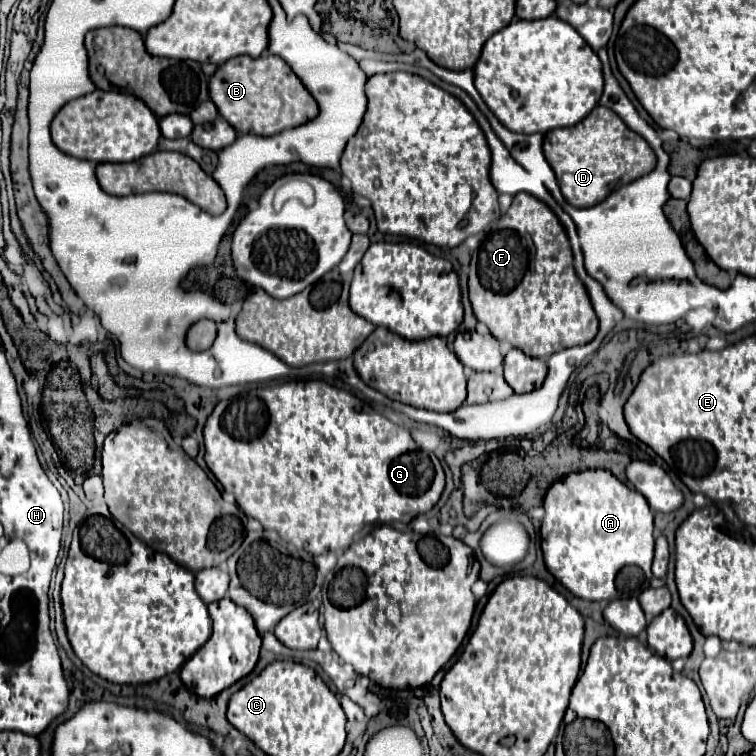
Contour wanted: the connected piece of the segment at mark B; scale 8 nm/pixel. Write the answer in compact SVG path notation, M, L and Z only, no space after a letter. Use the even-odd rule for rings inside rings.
M272 54L260 58L236 56L226 60L210 76L208 94L218 112L242 134L252 132L258 136L272 136L318 116L318 104L300 78L280 56Z

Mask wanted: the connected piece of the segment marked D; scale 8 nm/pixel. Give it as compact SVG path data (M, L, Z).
M596 106L584 120L568 128L554 128L544 134L544 156L552 166L564 198L578 208L602 202L618 186L630 184L636 178L652 172L656 154L632 132L616 112L606 106Z

